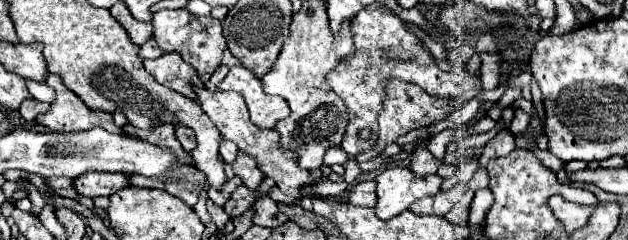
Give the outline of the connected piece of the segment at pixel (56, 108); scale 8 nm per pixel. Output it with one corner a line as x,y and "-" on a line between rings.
49,74
47,84
55,88
57,92
57,100
51,104
51,110
47,114
37,116
37,122
55,130
55,132
79,132
79,130
91,130
95,126
105,128
107,132
113,134
125,134
123,128
115,126
113,116
109,112
99,112
99,110
89,110
79,96
71,94
71,90
67,90
63,86
63,82
59,82
59,76

